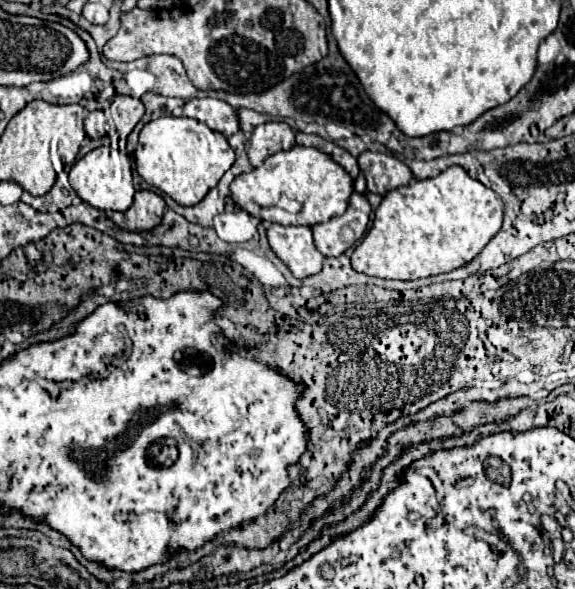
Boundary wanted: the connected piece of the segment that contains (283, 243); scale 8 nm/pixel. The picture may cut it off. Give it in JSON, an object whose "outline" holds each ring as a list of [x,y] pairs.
{"outline":[[[267,224],[267,240],[295,278],[303,280],[321,270],[325,256],[313,246],[309,226]]]}

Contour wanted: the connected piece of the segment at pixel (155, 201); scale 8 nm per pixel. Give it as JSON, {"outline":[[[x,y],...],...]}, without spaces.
{"outline":[[[151,190],[135,192],[135,200],[127,212],[117,212],[113,220],[119,228],[129,232],[149,232],[161,224],[165,212],[165,202],[159,194]]]}

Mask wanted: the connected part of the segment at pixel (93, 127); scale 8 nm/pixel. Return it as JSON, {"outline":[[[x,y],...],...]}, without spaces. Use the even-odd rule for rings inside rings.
{"outline":[[[89,112],[85,118],[85,132],[89,138],[101,138],[105,134],[105,118],[103,112]]]}

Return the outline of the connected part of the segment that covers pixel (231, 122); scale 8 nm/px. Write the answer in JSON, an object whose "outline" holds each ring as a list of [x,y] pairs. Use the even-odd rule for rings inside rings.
{"outline":[[[191,98],[183,104],[183,116],[195,118],[207,124],[211,130],[225,134],[227,138],[239,130],[237,112],[217,98]],[[227,118],[227,120],[225,120]]]}

